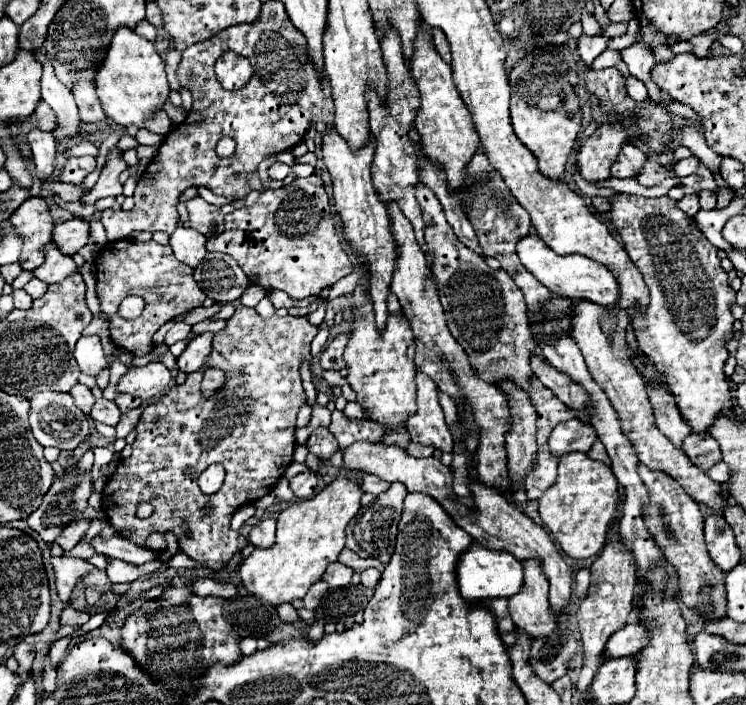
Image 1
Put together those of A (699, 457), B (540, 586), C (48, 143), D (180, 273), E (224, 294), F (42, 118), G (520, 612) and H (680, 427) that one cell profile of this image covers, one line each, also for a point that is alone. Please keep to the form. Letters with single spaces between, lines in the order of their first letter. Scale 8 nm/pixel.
A
B G
C
D
E
F
H

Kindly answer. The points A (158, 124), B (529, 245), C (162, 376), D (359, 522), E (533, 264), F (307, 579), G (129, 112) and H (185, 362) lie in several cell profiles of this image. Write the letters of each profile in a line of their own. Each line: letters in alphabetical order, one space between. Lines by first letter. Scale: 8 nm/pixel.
A
B E
C
D
F
G
H

